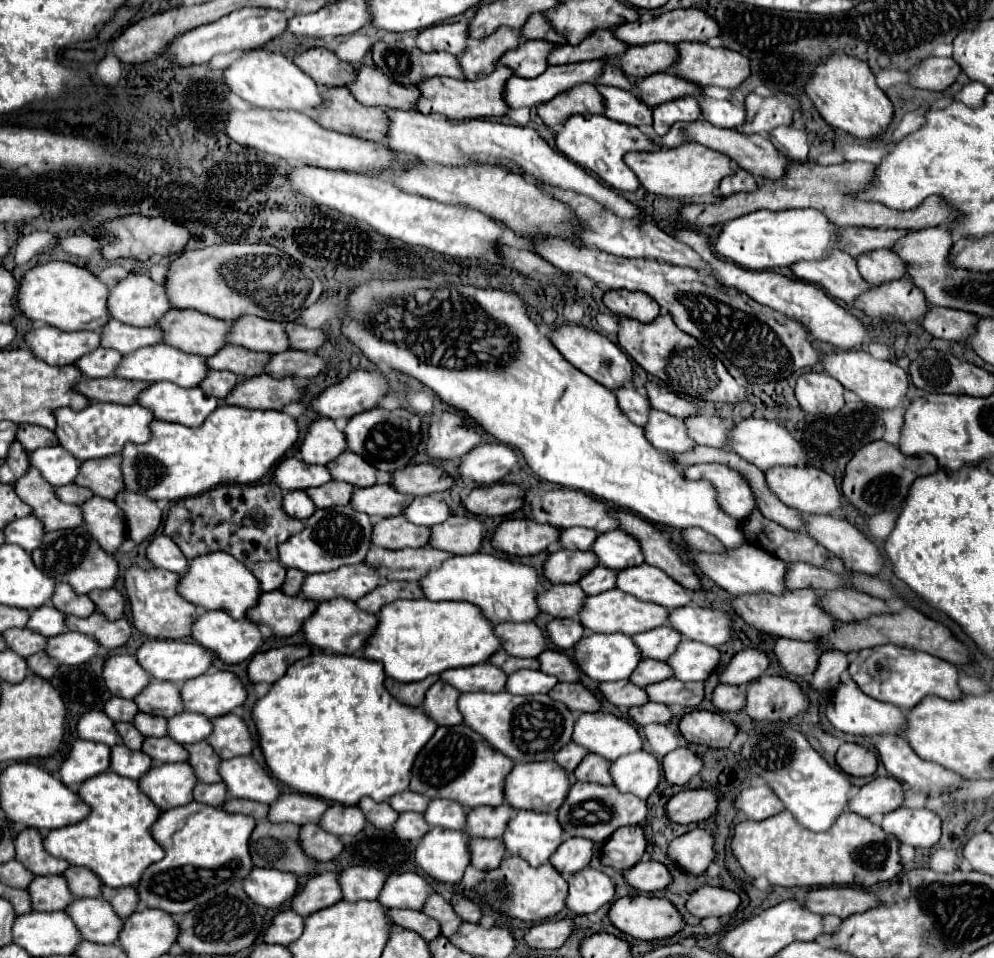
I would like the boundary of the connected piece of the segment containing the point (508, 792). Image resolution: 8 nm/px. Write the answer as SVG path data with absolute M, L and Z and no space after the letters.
M553 759L529 765L515 765L505 779L505 801L515 809L551 813L565 803L569 789L571 789L569 773L565 773L565 769L561 769L561 765L557 765L557 761Z

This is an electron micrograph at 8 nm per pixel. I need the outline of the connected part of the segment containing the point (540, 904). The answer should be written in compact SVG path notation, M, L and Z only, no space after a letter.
M509 855L503 859L501 867L487 871L485 881L481 881L475 887L475 891L481 897L483 905L489 905L493 911L503 911L509 917L539 923L557 915L565 907L567 881L563 879L561 873L557 873L557 869L553 869L551 863L531 867L521 857Z

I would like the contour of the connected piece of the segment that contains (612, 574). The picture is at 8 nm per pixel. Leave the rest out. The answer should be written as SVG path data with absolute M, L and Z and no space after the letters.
M597 565L597 569L593 569L585 577L581 577L579 585L583 587L583 591L587 595L599 595L599 593L613 589L617 585L617 571Z

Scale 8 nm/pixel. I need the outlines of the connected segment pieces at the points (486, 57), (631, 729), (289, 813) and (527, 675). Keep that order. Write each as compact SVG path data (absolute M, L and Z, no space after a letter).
M501 27L495 33L491 33L489 37L469 43L465 53L457 57L457 61L465 73L465 79L477 79L477 77L489 75L495 69L497 59L505 51L515 49L519 45L519 41L521 41L519 31Z
M601 711L577 717L573 741L609 761L643 749L643 739L633 723Z
M289 793L289 795L281 795L279 801L275 801L271 805L269 821L273 821L273 823L289 821L289 823L297 823L297 825L319 823L327 807L329 807L329 803L319 797L303 795L303 793Z
M523 669L509 675L505 689L513 695L533 695L533 693L549 693L553 685L557 685L557 677L541 671Z

